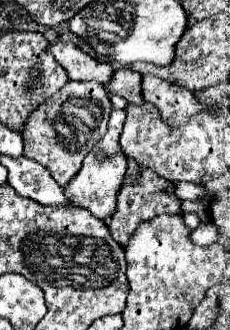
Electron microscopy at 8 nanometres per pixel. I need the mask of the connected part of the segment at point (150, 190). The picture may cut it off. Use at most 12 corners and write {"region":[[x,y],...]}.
{"region":[[149,168],[123,184],[111,236],[125,246],[159,214],[181,214],[175,186]]}

